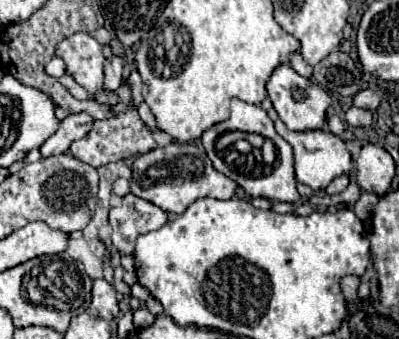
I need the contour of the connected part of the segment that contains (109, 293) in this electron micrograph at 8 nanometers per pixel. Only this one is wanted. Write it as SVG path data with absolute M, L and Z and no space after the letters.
M104 279L94 281L92 289L92 303L90 313L102 319L114 319L118 315L118 301L116 301L116 289L108 285Z

